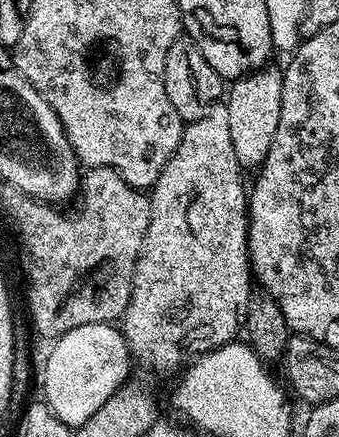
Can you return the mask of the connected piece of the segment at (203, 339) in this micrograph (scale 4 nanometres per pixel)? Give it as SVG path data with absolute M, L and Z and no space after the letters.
M223 102L213 103L211 109L198 121L187 124L182 133L182 141L178 141L178 149L166 161L158 181L150 189L152 208L150 209L150 225L146 229L146 241L142 245L142 253L136 262L132 278L132 296L122 316L124 339L128 343L128 351L137 364L140 363L148 371L176 371L193 362L208 351L218 349L222 345L233 342L236 334L244 331L244 322L248 306L254 294L254 276L250 270L248 258L248 195L246 183L242 176L242 168L238 157L234 157L234 145L230 141L230 124L226 118L226 106Z

